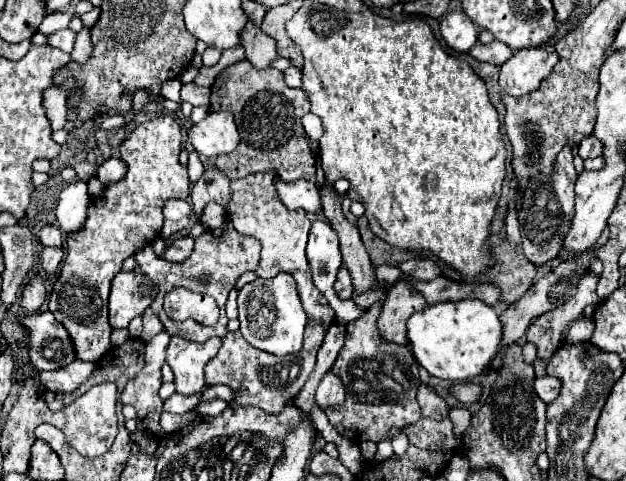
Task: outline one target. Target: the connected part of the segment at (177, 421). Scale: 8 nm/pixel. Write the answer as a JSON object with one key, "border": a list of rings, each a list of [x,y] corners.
{"border":[[[164,412],[164,416],[160,416],[160,428],[168,434],[172,432],[180,432],[180,428],[184,428],[184,424],[192,424],[192,420],[196,418],[196,412],[186,412],[186,414],[168,414]]]}

